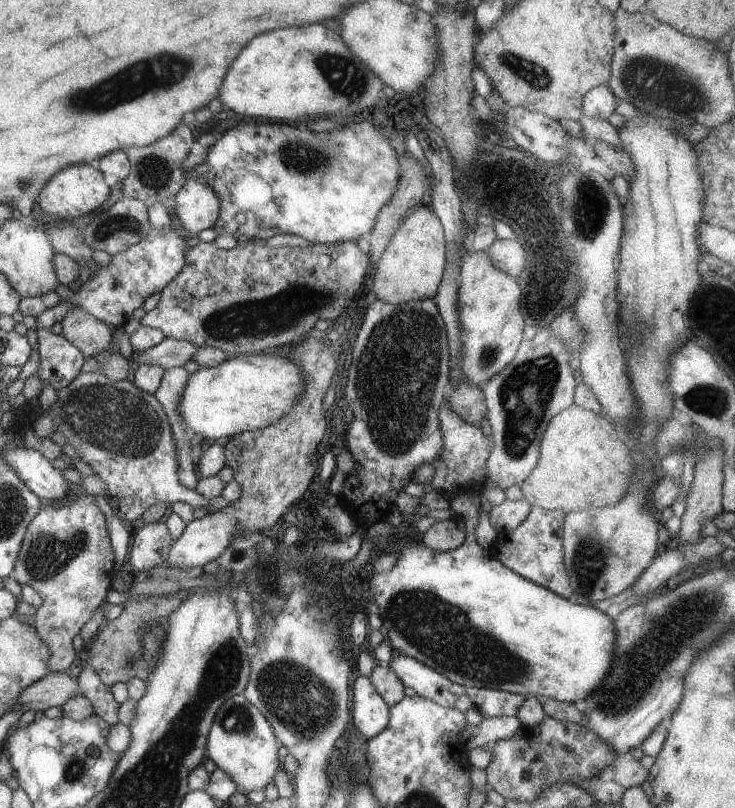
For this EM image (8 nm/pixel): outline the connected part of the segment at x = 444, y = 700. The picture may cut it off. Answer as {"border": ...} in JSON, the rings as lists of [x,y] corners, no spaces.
{"border":[[[393,653],[387,664],[396,676],[399,676],[402,684],[412,688],[418,696],[433,700],[441,707],[456,709],[463,713],[472,707],[465,686],[452,682],[447,676],[423,662]]]}

